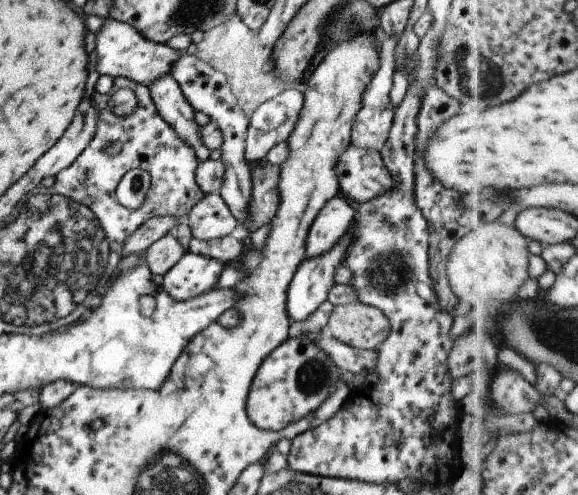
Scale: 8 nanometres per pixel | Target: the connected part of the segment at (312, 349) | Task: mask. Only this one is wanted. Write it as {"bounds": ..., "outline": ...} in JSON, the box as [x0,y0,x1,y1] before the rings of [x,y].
{"bounds":[247,334,341,431],"outline":[[[307,334],[287,338],[259,366],[247,398],[247,416],[262,430],[277,431],[314,412],[321,402],[341,384],[340,369],[312,342]]]}

